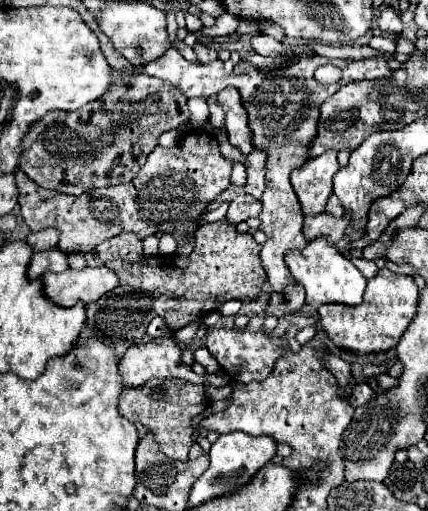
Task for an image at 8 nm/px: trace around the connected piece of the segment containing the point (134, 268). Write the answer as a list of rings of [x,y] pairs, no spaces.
[[[224,221],[216,223],[204,223],[196,231],[196,247],[190,257],[178,257],[178,255],[168,255],[168,257],[144,257],[138,263],[128,263],[128,261],[106,261],[106,267],[112,269],[118,277],[120,283],[114,287],[110,293],[100,297],[96,303],[86,305],[86,323],[102,333],[108,339],[128,339],[136,341],[146,335],[146,327],[154,317],[166,319],[168,327],[172,331],[178,331],[186,327],[192,321],[198,321],[206,317],[208,313],[216,311],[222,303],[236,299],[242,303],[256,301],[260,295],[260,289],[266,281],[266,273],[260,265],[260,245],[252,239],[250,233],[240,235],[236,227],[226,225]]]

